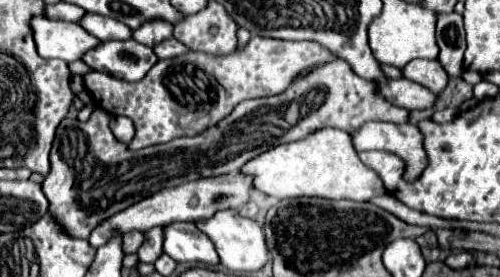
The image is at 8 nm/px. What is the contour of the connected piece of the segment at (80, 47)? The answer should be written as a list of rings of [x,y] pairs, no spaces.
[[[35,17],[31,19],[31,27],[37,53],[43,59],[63,59],[67,63],[73,63],[79,61],[85,51],[91,51],[101,43],[89,31],[79,27],[79,23]]]

